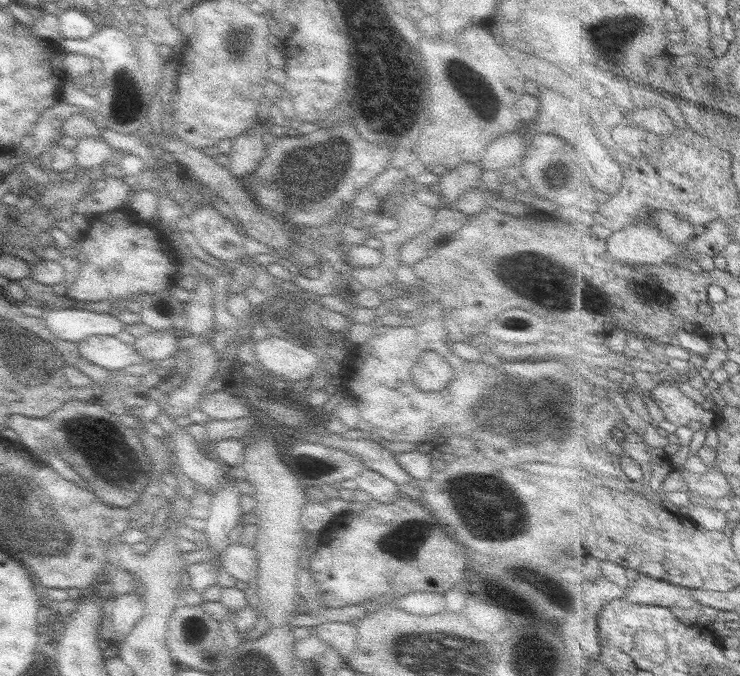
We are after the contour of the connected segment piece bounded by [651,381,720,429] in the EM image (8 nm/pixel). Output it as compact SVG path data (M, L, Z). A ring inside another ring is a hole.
M675 381L661 382L654 386L651 395L661 407L665 418L677 427L689 426L690 422L696 420L709 429L720 420L719 413L704 410L696 400L684 394Z

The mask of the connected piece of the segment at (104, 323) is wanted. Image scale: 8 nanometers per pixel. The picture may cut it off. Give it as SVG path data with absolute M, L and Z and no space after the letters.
M51 307L42 314L52 334L62 340L80 342L88 336L118 336L137 326L133 317L126 317L113 311L97 313L87 309L69 307L53 310Z

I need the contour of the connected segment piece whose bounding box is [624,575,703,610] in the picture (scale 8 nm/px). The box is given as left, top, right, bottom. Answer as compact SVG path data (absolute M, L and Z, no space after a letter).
M644 575L640 576L640 580L636 580L636 586L628 588L628 596L624 596L624 599L626 598L632 604L662 605L672 609L702 610L703 607L703 604L694 597L692 589Z

